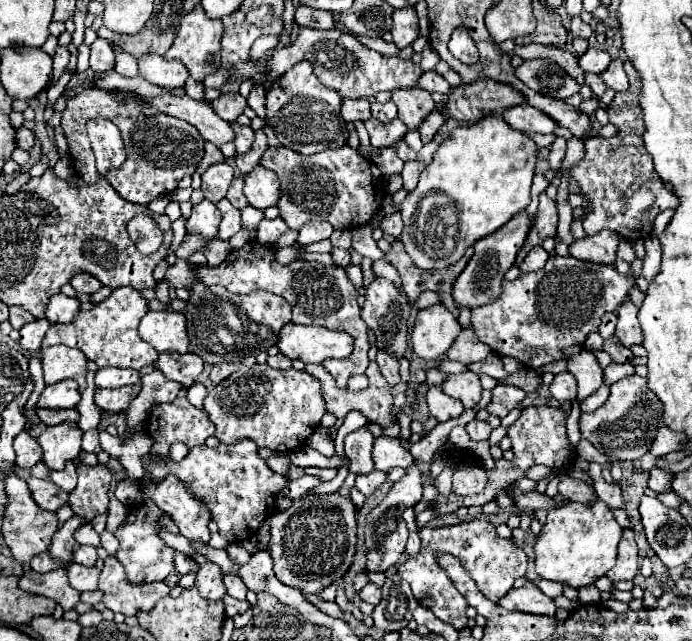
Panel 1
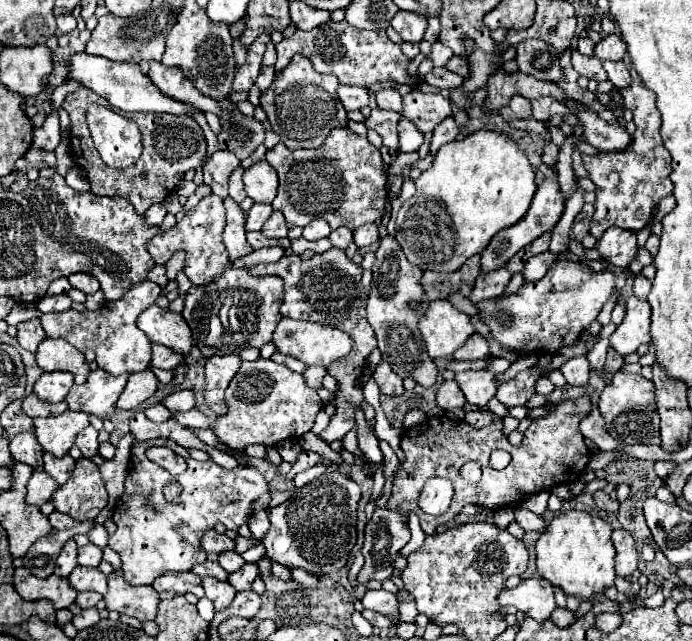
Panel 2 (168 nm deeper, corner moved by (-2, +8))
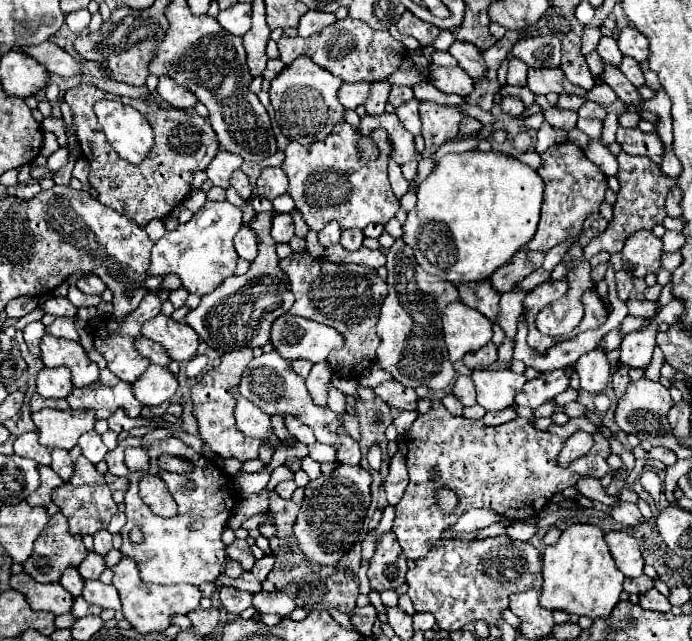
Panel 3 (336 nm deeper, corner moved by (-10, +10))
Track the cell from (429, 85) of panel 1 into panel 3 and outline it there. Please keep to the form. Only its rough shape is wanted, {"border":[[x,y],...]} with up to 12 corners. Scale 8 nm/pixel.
{"border":[[430,65],[430,83],[442,93],[470,95],[474,81],[460,67]]}

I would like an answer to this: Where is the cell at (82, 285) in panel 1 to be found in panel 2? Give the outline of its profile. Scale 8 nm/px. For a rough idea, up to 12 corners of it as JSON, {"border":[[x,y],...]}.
{"border":[[74,273],[70,285],[88,293],[100,289],[94,275]]}

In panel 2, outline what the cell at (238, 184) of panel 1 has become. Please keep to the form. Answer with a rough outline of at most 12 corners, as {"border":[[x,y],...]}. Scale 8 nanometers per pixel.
{"border":[[242,167],[230,175],[230,195],[236,203],[246,199]]}

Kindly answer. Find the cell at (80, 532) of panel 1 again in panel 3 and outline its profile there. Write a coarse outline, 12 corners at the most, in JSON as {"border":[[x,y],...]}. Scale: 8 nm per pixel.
{"border":[[56,513],[22,567],[38,583],[58,583],[86,559],[82,537]]}

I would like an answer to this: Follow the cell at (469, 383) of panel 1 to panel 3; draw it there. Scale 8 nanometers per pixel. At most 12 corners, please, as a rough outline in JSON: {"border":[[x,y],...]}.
{"border":[[476,369],[478,405],[502,411],[528,381],[514,371]]}

